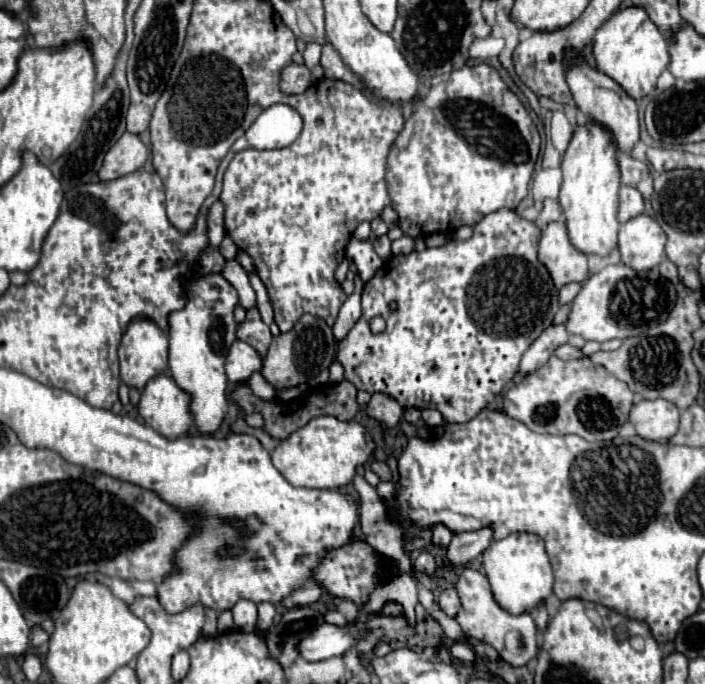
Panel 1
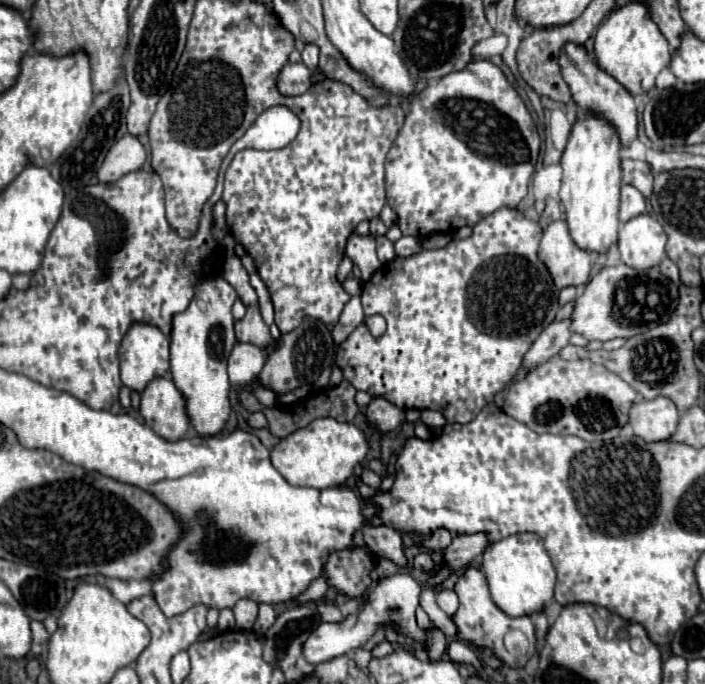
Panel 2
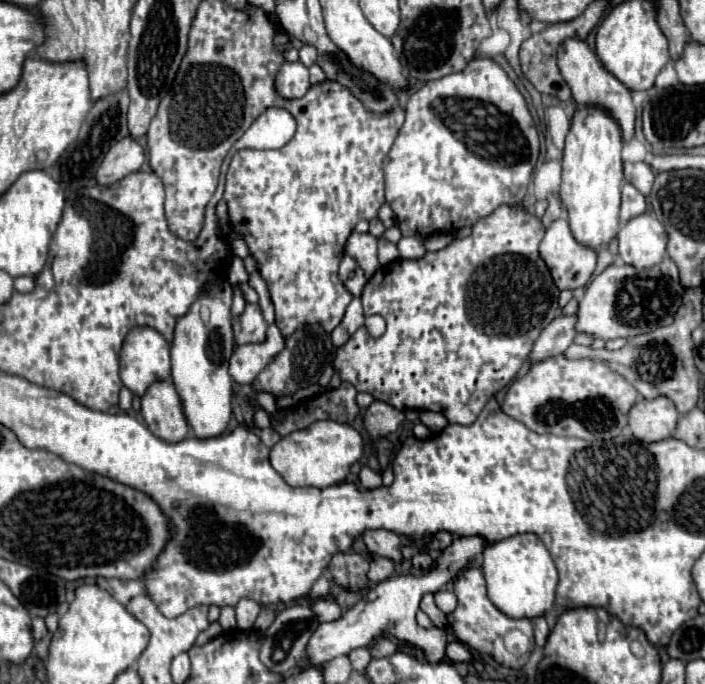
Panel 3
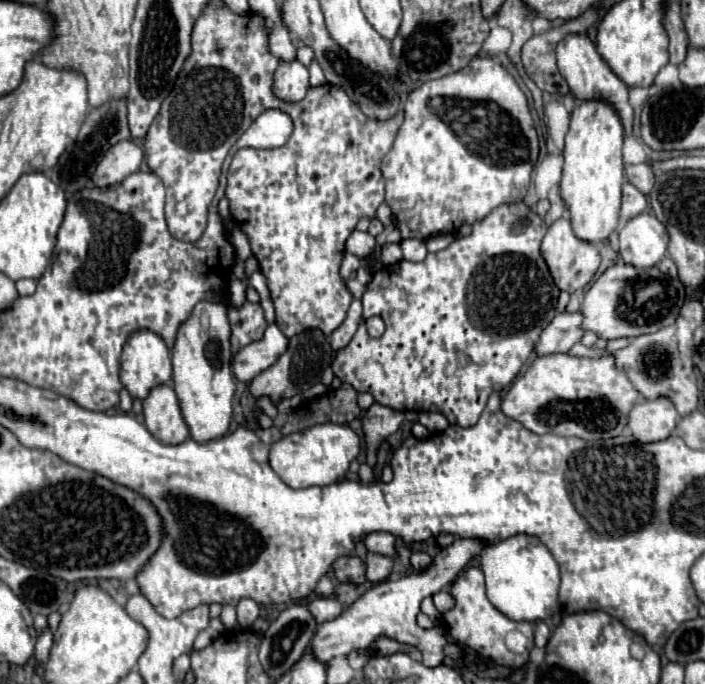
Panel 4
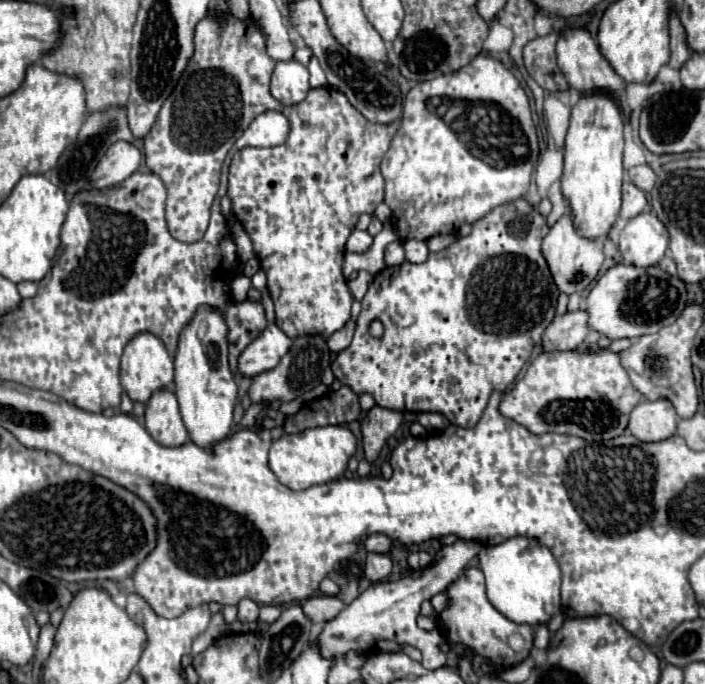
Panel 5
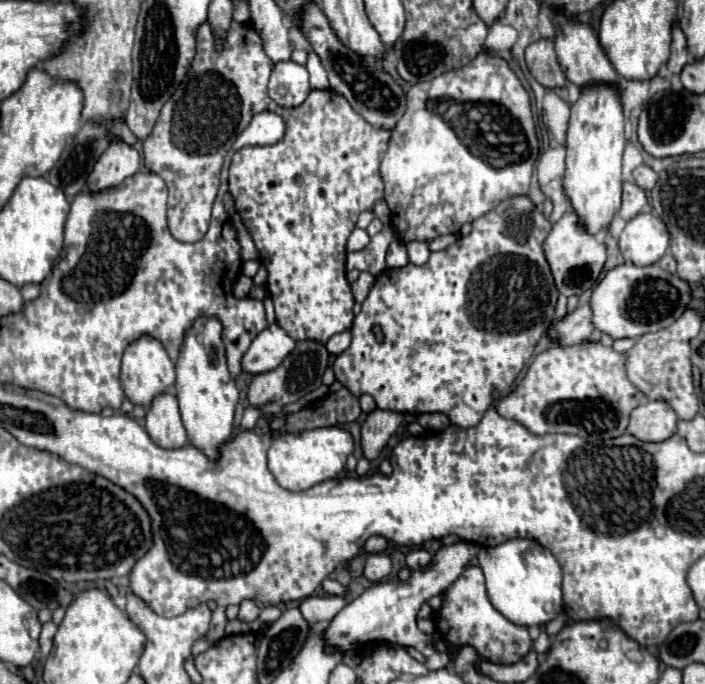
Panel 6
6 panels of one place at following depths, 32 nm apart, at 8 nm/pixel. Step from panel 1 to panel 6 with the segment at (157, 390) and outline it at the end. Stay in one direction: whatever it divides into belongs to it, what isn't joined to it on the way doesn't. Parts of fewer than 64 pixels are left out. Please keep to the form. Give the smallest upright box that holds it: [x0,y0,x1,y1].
[146,394,188,448]

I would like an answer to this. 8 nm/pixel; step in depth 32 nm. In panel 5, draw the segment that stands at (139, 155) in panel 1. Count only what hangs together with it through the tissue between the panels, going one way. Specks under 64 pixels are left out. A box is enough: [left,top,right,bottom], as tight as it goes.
[90,142,142,190]

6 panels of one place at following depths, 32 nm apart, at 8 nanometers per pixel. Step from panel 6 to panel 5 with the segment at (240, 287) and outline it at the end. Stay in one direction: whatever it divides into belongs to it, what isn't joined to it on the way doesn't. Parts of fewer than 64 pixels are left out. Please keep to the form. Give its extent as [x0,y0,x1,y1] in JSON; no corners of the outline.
[230,274,252,302]

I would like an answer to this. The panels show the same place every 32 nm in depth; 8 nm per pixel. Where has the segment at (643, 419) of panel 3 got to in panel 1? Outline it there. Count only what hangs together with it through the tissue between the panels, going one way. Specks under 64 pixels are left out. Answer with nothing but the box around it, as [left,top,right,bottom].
[630,398,680,442]

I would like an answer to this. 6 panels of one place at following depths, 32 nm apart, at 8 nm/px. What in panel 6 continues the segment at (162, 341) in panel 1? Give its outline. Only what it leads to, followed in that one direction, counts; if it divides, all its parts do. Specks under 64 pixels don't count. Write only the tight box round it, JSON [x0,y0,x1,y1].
[120,336,176,408]

